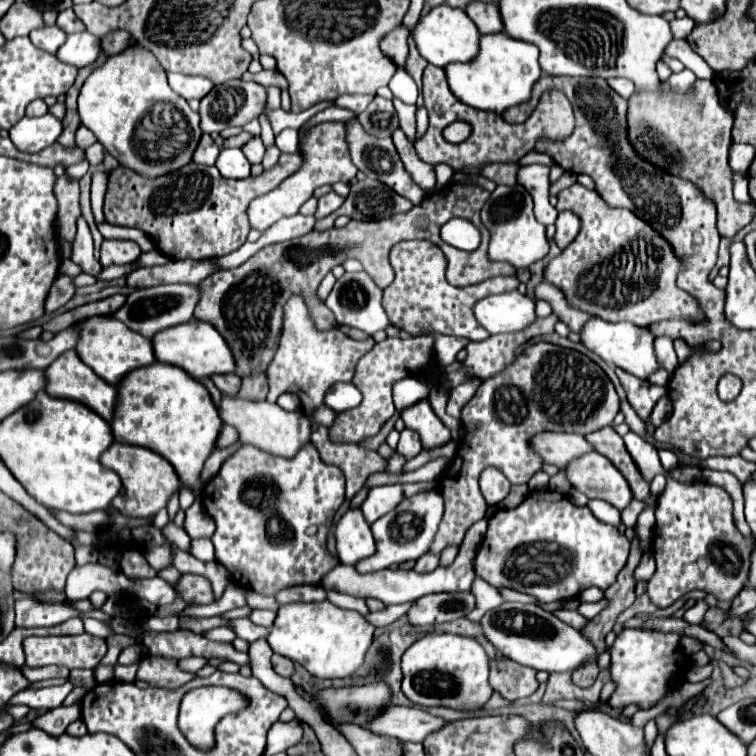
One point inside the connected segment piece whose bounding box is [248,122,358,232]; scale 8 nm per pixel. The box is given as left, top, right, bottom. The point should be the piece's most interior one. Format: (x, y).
(327, 160)

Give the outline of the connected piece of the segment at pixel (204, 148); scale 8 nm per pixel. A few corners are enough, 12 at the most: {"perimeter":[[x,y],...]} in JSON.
{"perimeter":[[202,134],[194,154],[196,164],[214,166],[220,146]]}

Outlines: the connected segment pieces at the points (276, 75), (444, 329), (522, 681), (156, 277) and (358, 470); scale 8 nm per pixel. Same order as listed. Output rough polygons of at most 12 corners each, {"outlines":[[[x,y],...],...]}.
{"outlines":[[[262,70],[262,86],[274,84],[288,90],[288,82],[278,70]],[[428,240],[390,252],[384,310],[412,336],[488,338],[472,306],[518,288],[496,276],[458,288]],[[492,660],[490,686],[508,700],[538,690],[536,670]],[[170,260],[126,276],[130,288],[198,284],[212,260]],[[328,428],[312,434],[322,462],[346,476],[350,500],[384,458],[362,444],[336,444]]]}

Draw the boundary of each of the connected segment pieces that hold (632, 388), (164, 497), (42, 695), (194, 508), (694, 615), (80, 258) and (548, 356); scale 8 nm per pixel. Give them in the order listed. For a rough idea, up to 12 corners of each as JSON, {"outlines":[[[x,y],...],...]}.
{"outlines":[[[616,368],[630,406],[648,422],[666,388]],[[114,442],[102,464],[122,480],[112,506],[152,518],[180,490],[160,454]],[[72,684],[20,690],[10,704],[54,710],[72,692]],[[198,498],[188,510],[184,530],[192,540],[210,538],[214,522]],[[706,600],[696,604],[686,610],[684,620],[690,624],[700,624],[708,610]],[[81,215],[70,258],[82,272],[98,276],[94,242]],[[530,344],[461,412],[430,552],[484,518],[484,468],[528,484],[536,434],[586,436],[620,412],[596,362]]]}

